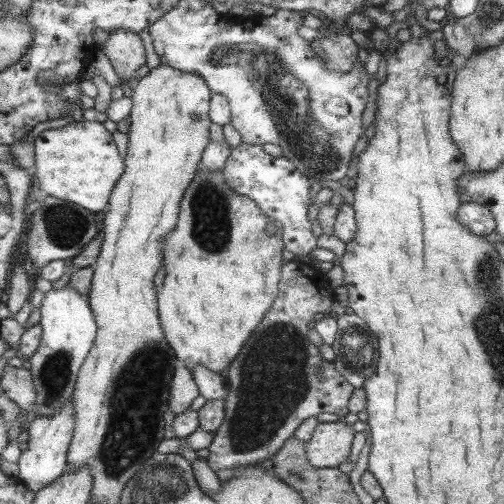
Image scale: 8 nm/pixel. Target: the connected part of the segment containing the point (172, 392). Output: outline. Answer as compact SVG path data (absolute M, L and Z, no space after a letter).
M175 368L168 390L168 410L175 415L181 414L189 409L193 399L199 395L190 370Z

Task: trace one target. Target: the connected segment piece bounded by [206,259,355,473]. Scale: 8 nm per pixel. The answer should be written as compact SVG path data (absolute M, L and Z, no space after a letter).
M287 260L282 263L277 298L263 318L263 324L254 329L238 356L235 356L224 371L228 386L228 393L223 401L224 418L219 428L213 432L208 446L209 456L206 458L206 464L214 473L271 459L305 419L315 417L321 412L331 412L342 418L349 411L349 400L354 392L354 385L349 384L344 376L337 373L335 367L327 365L326 360L319 355L318 347L311 344L308 336L308 332L315 329L318 318L329 312L335 313L339 296L335 295L333 287L323 290L316 273L300 260Z

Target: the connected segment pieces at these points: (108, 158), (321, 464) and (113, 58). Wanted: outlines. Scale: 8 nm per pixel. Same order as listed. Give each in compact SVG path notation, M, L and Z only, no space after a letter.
M73 121L65 127L45 129L34 140L33 176L39 190L47 197L77 204L88 212L97 213L109 205L115 180L123 174L123 160L117 146L111 142L111 134L100 122Z
M342 420L317 423L306 442L306 460L315 468L337 468L351 450L353 430Z
M119 28L109 33L100 50L109 59L121 82L133 80L135 70L145 64L143 44L137 33L129 29Z

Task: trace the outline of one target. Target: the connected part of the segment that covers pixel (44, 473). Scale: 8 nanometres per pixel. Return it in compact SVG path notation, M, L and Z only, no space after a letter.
M73 393L69 396L67 404L63 404L63 408L53 416L47 416L47 418L30 417L27 430L27 448L20 452L16 464L19 467L17 478L22 484L26 484L27 488L31 488L31 492L45 488L53 480L58 480L59 476L62 476L63 472L67 470L67 449L70 446L71 435L74 434L75 424L71 399L73 399Z

